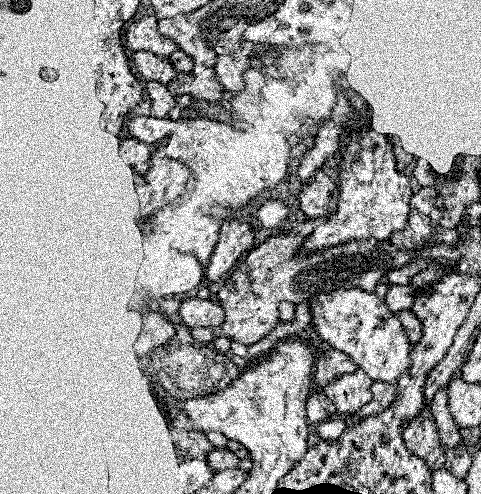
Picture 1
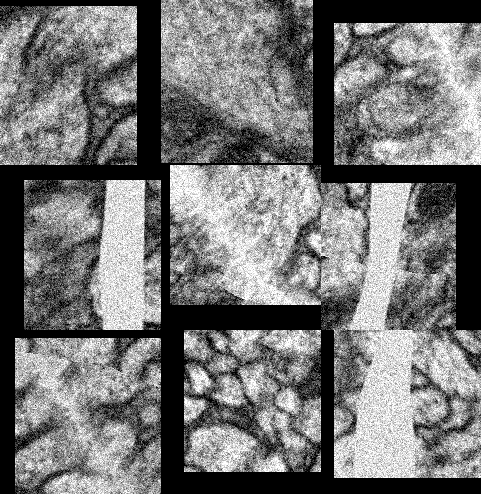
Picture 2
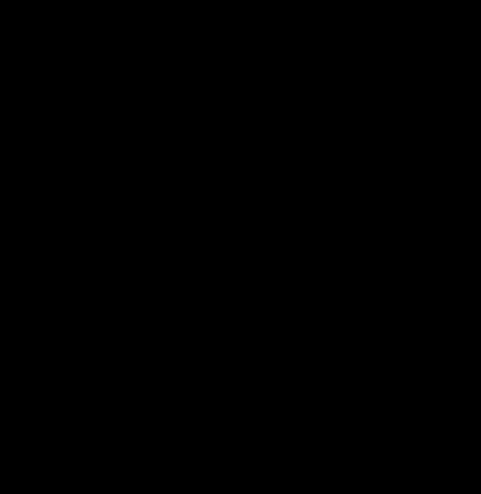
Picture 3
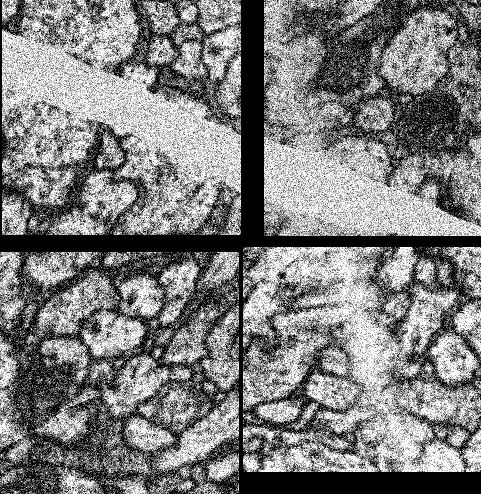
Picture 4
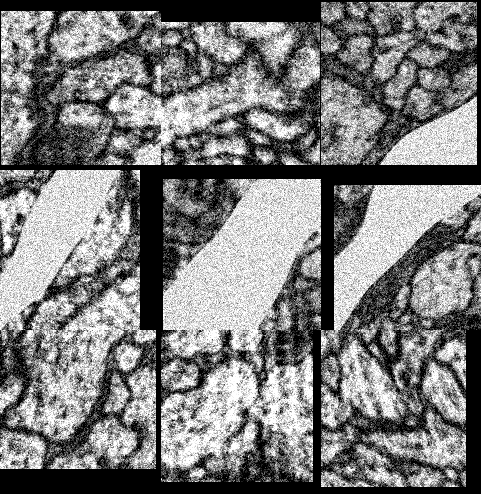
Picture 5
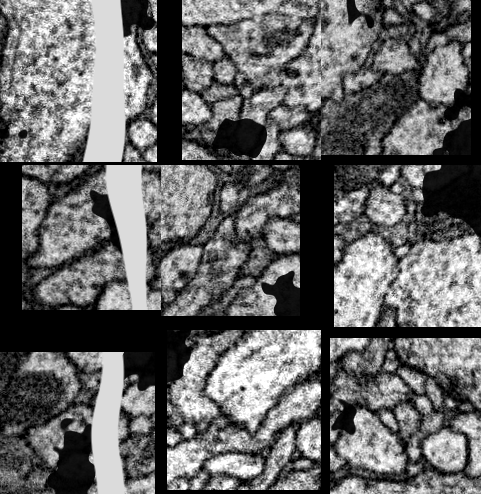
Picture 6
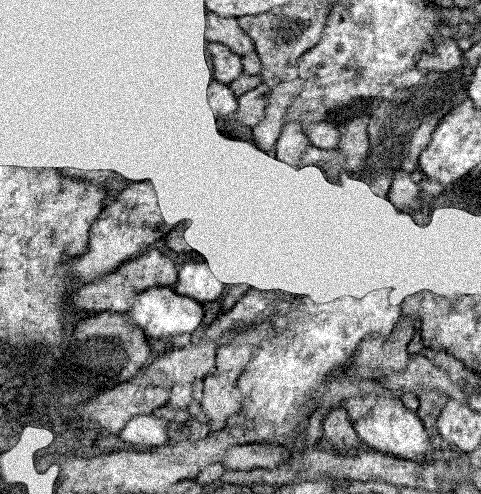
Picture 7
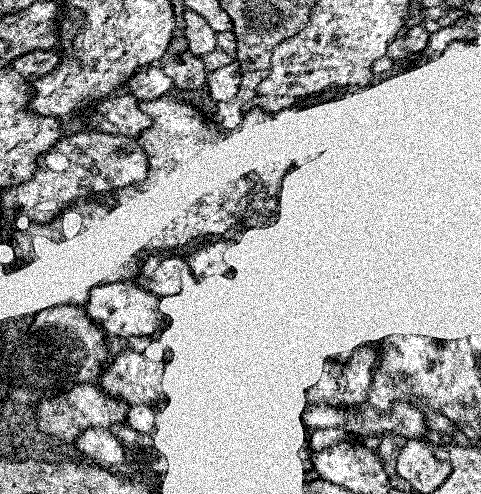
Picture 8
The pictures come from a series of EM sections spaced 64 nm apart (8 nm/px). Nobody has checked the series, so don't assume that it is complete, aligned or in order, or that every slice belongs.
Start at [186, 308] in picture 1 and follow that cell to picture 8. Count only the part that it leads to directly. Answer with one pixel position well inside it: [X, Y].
[133, 377]

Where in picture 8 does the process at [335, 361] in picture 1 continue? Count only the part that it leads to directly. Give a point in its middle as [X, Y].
[319, 439]

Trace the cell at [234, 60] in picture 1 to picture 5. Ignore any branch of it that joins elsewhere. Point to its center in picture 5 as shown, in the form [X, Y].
[390, 50]

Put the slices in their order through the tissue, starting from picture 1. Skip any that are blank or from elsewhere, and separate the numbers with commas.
1, 2, 4, 5, 6, 7, 8

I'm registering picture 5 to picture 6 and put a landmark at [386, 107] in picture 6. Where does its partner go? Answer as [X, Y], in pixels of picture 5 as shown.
[424, 250]

